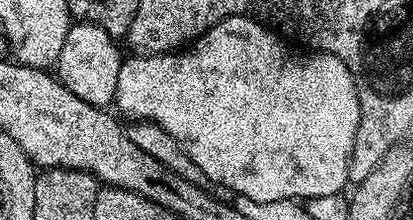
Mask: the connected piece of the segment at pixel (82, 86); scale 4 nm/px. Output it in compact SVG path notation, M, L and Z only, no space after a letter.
M84 22L70 23L67 38L63 38L63 50L55 65L55 75L75 98L83 98L96 108L108 109L116 101L119 86L119 70L123 53L117 49L118 41L94 24Z

